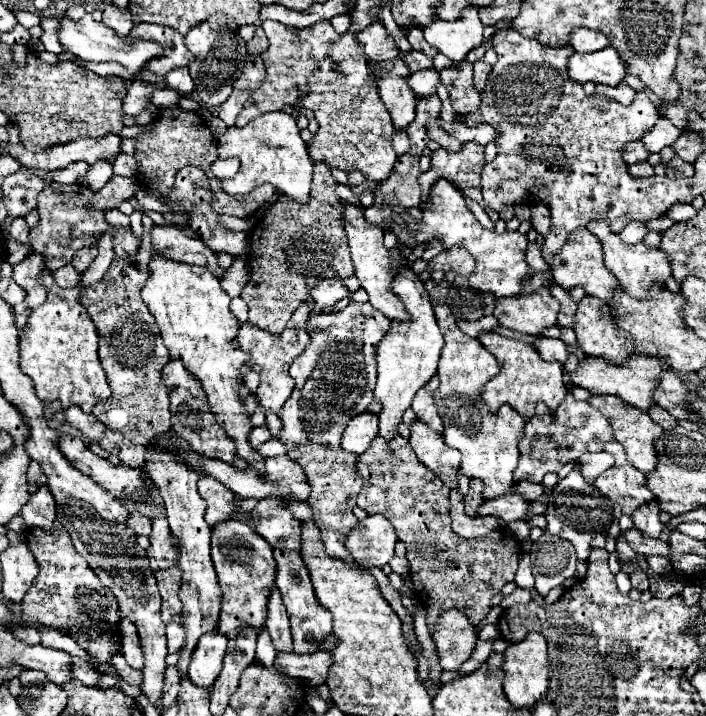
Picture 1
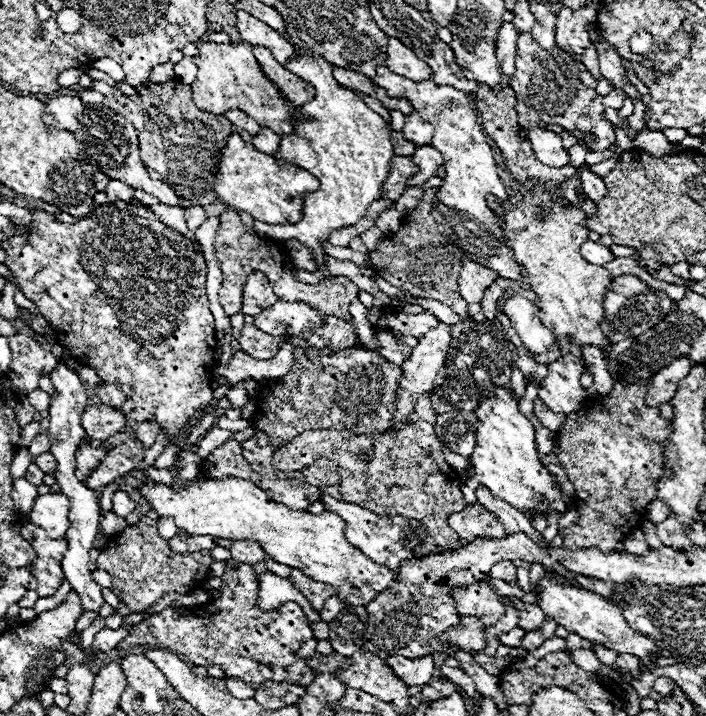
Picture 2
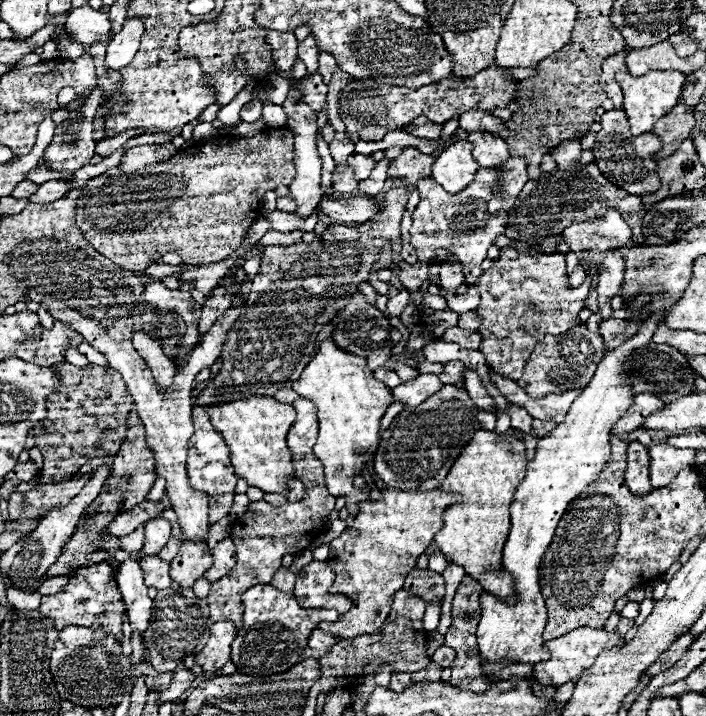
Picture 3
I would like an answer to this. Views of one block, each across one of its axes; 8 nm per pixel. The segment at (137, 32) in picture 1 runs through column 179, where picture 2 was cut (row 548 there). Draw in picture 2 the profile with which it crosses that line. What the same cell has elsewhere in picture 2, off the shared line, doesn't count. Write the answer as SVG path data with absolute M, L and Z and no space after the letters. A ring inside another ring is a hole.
M26 522L20 530L22 538L30 542L36 552L36 562L32 564L32 578L28 588L36 590L40 598L54 596L64 574L62 574L62 558L68 550L66 540L50 540L44 530Z

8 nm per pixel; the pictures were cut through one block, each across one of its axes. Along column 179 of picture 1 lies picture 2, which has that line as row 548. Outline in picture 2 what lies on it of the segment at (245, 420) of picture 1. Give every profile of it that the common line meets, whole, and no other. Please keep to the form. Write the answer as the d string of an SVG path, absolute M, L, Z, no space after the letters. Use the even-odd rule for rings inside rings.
M200 476L182 490L174 490L160 482L148 482L140 488L140 494L158 516L172 518L180 530L186 530L186 534L258 542L276 562L298 568L314 582L324 582L340 590L340 600L346 604L366 606L378 592L396 580L392 570L372 562L360 548L346 540L344 522L336 514L290 510L284 504L272 502L264 490L248 480L216 480Z

